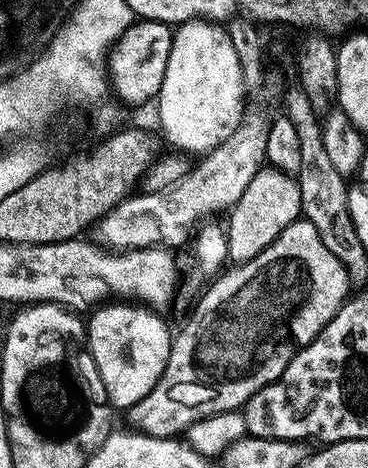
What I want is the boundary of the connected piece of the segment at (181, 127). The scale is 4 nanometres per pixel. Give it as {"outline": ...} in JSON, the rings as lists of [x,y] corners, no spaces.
{"outline":[[[209,19],[185,21],[183,25],[175,26],[170,55],[166,59],[166,75],[158,94],[159,128],[163,131],[167,144],[169,141],[173,150],[187,151],[192,155],[200,155],[218,147],[226,139],[230,139],[230,135],[234,135],[238,123],[244,118],[244,97],[246,98],[246,90],[242,79],[242,63],[239,62],[238,51],[234,49],[228,29]]]}

